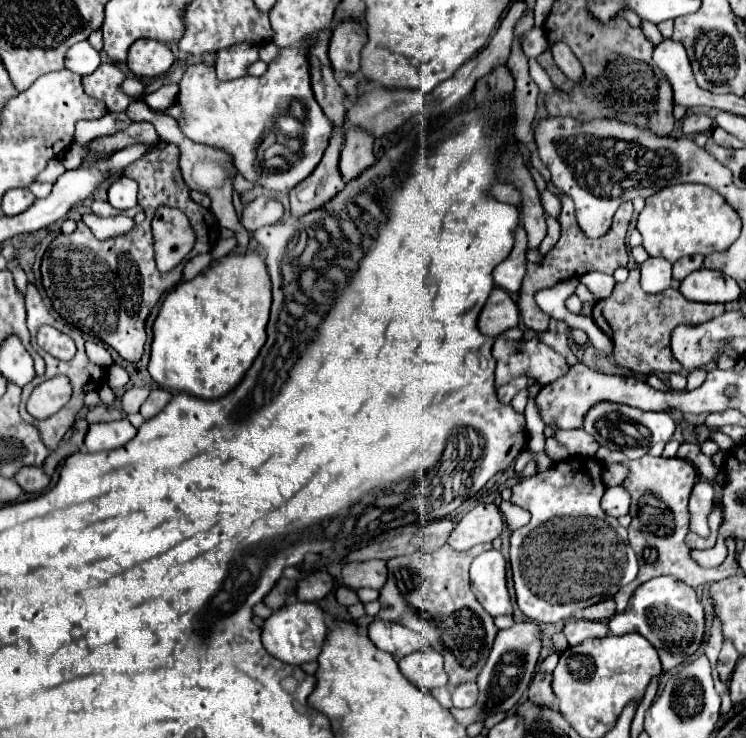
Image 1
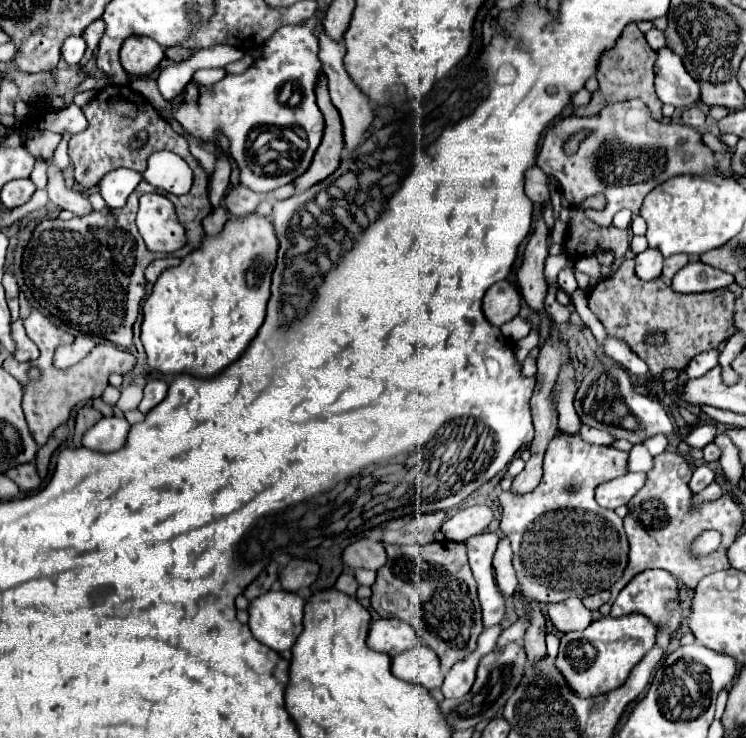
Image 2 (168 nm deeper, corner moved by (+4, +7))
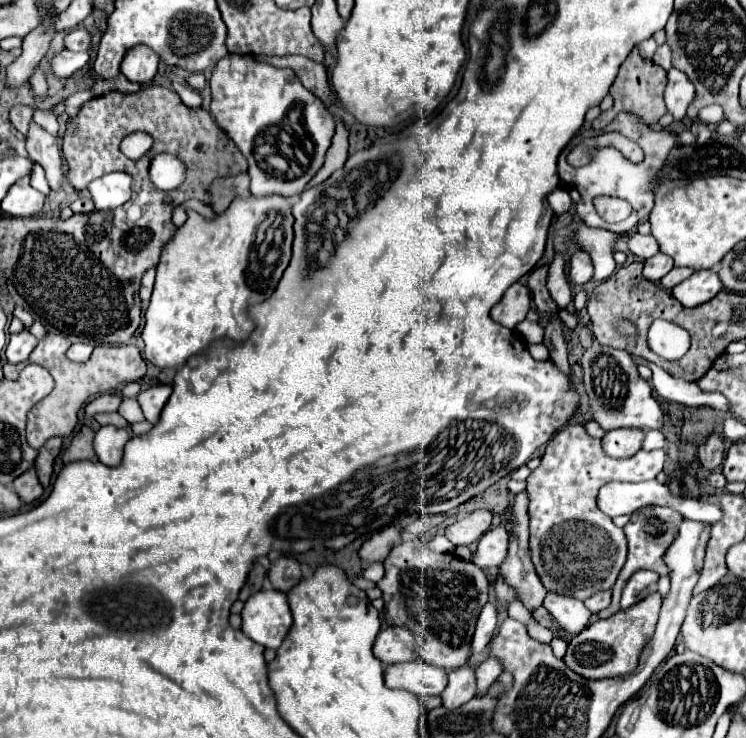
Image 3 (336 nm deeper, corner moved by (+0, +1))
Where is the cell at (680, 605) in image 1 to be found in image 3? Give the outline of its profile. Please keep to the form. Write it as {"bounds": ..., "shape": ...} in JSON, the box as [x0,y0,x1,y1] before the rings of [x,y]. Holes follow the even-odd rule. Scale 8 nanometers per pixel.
{"bounds":[622,570,658,608],"shape":[[[638,570],[636,574],[630,576],[626,586],[622,588],[622,608],[628,608],[636,604],[638,600],[646,598],[648,594],[658,590],[658,574],[652,570]]]}

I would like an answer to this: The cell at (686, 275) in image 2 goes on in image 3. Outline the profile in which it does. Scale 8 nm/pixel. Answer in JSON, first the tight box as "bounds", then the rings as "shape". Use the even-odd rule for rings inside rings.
{"bounds":[672,270,722,308],"shape":[[[700,270],[694,272],[690,278],[680,282],[674,290],[672,296],[688,308],[696,308],[708,300],[712,300],[718,292],[722,290],[722,282],[716,272],[712,270]]]}

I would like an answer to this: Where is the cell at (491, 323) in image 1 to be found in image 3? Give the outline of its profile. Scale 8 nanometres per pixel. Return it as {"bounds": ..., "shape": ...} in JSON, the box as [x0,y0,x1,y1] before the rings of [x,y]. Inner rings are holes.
{"bounds":[492,282,530,328],"shape":[[[516,282],[512,284],[502,300],[492,308],[492,320],[506,326],[506,328],[516,328],[528,314],[530,310],[530,290],[528,286]]]}

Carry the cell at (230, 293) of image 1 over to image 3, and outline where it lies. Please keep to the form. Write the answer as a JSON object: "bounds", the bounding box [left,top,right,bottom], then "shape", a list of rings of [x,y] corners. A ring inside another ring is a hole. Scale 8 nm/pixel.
{"bounds":[144,194,294,368],"shape":[[[278,194],[256,198],[256,196],[240,196],[234,198],[224,214],[216,214],[216,218],[206,220],[194,210],[188,210],[188,220],[180,226],[164,250],[160,254],[160,262],[156,266],[156,282],[154,292],[150,298],[150,306],[144,314],[144,358],[158,368],[180,368],[184,362],[204,352],[214,338],[234,338],[244,340],[252,332],[254,324],[248,318],[248,306],[266,300],[282,272],[288,266],[292,254],[292,240],[294,240],[294,218],[290,214],[290,200],[280,198]]]}

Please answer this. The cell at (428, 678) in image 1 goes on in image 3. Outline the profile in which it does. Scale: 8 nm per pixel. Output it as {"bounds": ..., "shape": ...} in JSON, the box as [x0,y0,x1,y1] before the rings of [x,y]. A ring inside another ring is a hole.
{"bounds":[384,658,446,698],"shape":[[[414,658],[404,664],[386,666],[384,682],[388,688],[402,688],[418,698],[440,696],[446,688],[446,672],[426,664],[422,658]]]}

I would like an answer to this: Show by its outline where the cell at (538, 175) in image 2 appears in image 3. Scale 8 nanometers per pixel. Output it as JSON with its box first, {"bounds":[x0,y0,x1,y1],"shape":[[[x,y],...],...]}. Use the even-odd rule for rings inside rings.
{"bounds":[548,188,572,214],"shape":[[[556,188],[556,190],[548,196],[548,202],[550,202],[550,206],[552,206],[552,210],[554,210],[556,214],[564,214],[564,212],[568,212],[570,206],[572,206],[572,198],[570,198],[568,190],[564,190],[564,188]]]}

